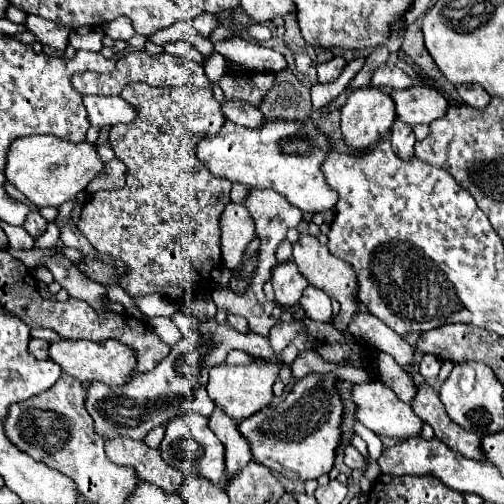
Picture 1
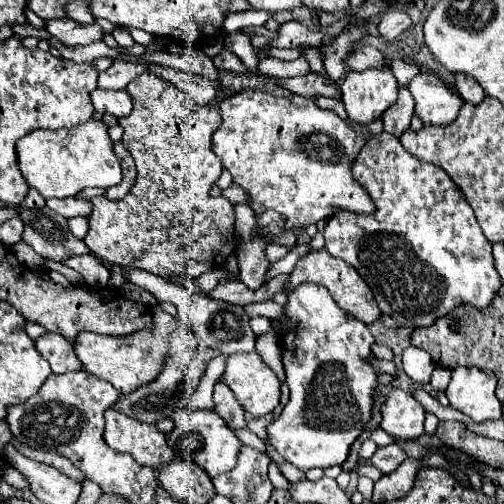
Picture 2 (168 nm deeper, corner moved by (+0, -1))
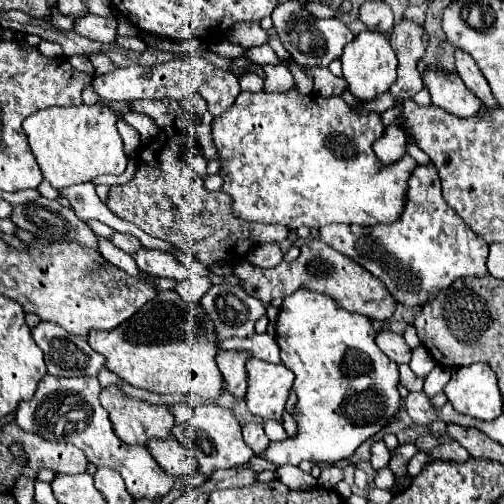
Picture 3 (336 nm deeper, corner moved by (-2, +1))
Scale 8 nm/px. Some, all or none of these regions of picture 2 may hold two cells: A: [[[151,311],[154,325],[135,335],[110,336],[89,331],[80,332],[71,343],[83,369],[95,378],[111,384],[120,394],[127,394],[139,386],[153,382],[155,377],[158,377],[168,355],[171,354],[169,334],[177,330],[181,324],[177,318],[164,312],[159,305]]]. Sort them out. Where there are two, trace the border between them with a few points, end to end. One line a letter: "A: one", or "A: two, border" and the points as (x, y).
A: one

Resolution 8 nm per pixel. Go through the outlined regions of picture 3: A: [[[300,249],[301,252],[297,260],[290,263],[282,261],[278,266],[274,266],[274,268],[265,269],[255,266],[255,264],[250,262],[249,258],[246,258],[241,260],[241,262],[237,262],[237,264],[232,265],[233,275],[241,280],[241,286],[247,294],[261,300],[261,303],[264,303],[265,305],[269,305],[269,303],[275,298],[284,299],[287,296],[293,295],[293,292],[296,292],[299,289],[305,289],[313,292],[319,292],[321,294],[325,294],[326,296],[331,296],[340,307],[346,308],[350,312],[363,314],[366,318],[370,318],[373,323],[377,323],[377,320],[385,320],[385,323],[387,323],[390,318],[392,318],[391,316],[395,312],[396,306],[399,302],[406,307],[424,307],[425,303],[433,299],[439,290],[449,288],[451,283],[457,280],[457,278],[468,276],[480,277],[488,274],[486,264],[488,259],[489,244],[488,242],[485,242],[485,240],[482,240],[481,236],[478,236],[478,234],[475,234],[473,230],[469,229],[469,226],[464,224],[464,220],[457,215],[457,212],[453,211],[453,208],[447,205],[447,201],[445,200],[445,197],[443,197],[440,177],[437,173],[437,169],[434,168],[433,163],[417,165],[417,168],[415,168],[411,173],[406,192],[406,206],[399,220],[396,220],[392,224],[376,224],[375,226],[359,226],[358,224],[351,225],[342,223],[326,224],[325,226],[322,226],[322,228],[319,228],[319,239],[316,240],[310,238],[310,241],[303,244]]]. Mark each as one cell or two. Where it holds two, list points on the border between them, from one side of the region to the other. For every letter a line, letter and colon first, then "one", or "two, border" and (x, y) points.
A: two, border (319, 239), (334, 249), (348, 255), (375, 275), (398, 302)

